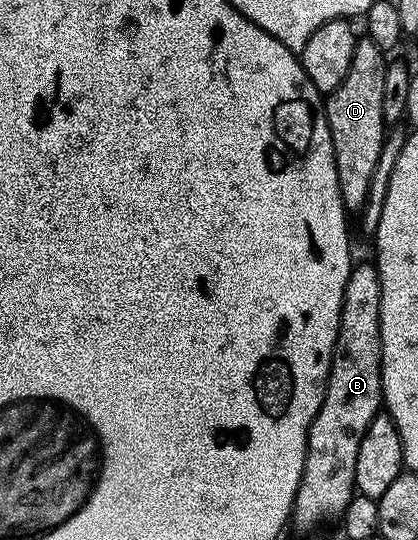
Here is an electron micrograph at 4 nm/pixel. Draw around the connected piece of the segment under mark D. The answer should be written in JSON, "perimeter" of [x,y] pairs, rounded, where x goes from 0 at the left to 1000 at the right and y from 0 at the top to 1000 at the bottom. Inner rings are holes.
{"perimeter":[[[883,65],[859,67],[823,154],[775,180],[804,287],[813,361],[837,398],[854,396],[876,380],[880,350],[890,346],[890,322],[900,317],[900,302],[909,302],[909,280],[923,263],[928,233],[919,220],[919,131],[926,119],[928,106],[919,93]]]}

